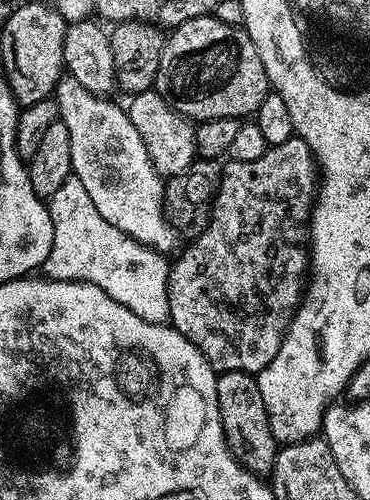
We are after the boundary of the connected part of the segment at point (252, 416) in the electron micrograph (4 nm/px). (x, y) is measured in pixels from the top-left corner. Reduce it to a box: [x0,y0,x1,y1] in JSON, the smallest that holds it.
[216,372,278,475]

